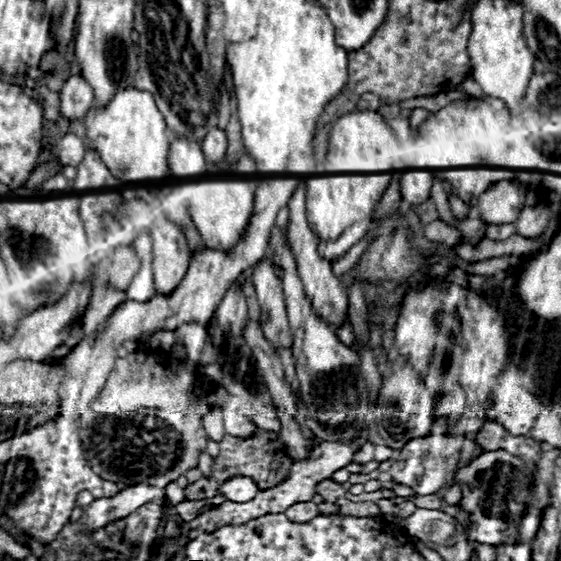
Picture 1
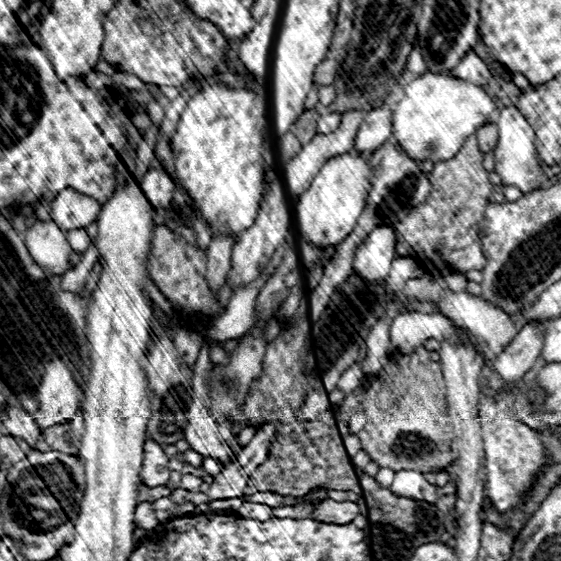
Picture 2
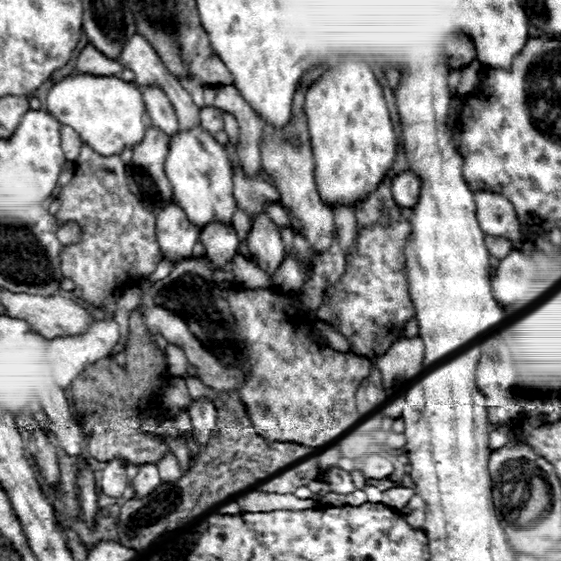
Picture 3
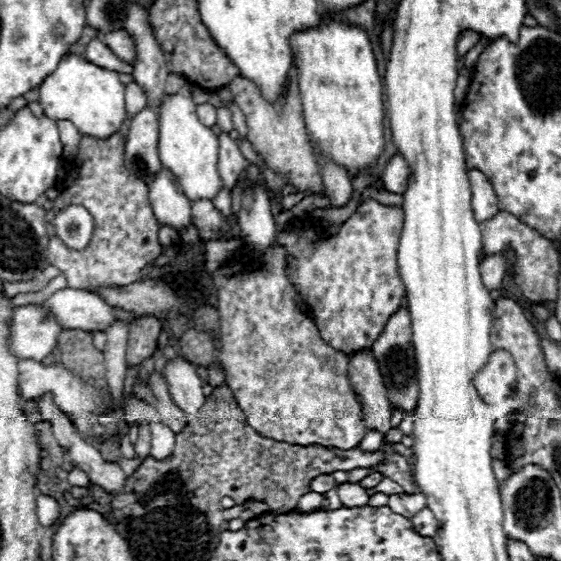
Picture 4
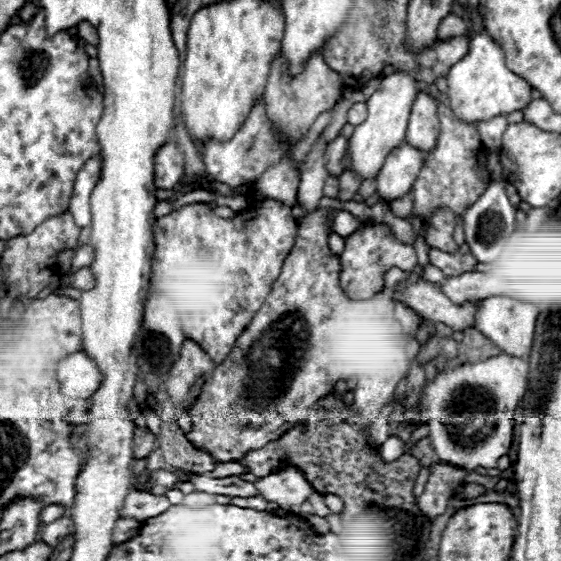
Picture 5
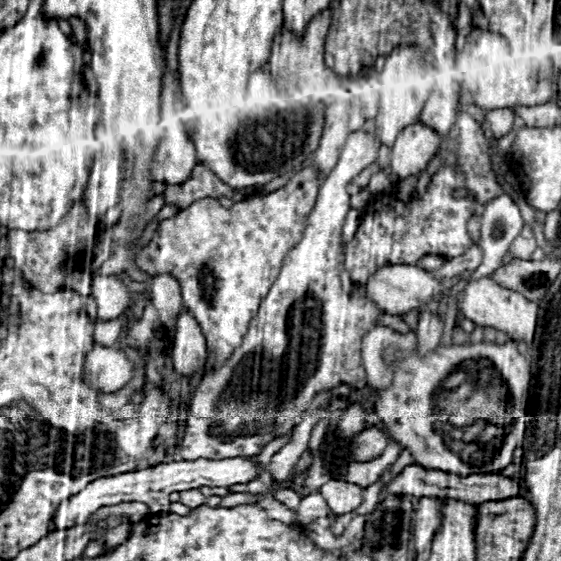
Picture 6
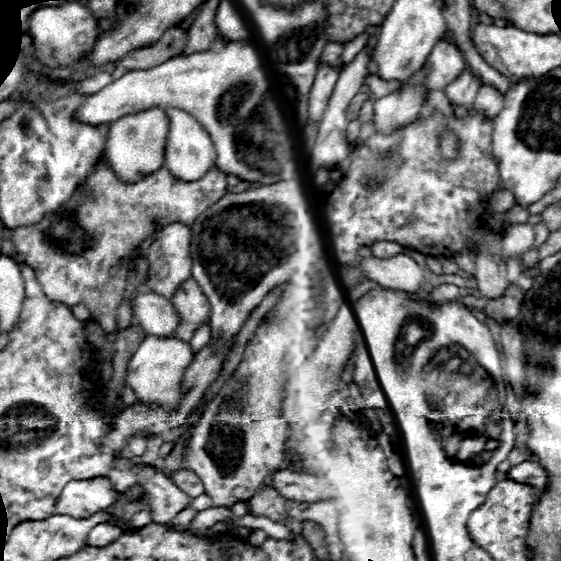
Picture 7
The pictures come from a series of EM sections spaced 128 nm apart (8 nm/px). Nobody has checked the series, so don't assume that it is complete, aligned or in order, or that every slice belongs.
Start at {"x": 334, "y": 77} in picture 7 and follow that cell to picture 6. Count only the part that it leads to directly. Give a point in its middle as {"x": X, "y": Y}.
{"x": 337, "y": 117}

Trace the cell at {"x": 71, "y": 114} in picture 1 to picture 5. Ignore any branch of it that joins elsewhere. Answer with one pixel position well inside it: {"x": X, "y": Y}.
{"x": 375, "y": 34}

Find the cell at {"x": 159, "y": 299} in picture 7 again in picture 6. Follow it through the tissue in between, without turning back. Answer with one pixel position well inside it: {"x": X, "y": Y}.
{"x": 113, "y": 298}

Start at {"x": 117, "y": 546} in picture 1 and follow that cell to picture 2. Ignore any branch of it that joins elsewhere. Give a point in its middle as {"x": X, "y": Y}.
{"x": 385, "y": 530}

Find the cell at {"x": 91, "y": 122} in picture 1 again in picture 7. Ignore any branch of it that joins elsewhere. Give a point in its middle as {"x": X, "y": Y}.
{"x": 521, "y": 55}

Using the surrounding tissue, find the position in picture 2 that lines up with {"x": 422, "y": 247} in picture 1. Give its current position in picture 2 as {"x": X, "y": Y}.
{"x": 144, "y": 252}

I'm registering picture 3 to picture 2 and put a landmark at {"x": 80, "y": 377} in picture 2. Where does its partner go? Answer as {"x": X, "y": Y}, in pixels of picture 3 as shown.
{"x": 479, "y": 363}

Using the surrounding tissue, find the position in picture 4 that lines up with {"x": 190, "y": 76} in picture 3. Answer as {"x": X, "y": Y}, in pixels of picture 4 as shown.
{"x": 189, "y": 74}

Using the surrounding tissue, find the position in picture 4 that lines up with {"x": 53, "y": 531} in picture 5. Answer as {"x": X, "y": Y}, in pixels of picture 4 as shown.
{"x": 507, "y": 531}

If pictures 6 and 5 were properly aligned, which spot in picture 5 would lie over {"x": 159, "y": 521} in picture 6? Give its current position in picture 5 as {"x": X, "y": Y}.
{"x": 153, "y": 522}

